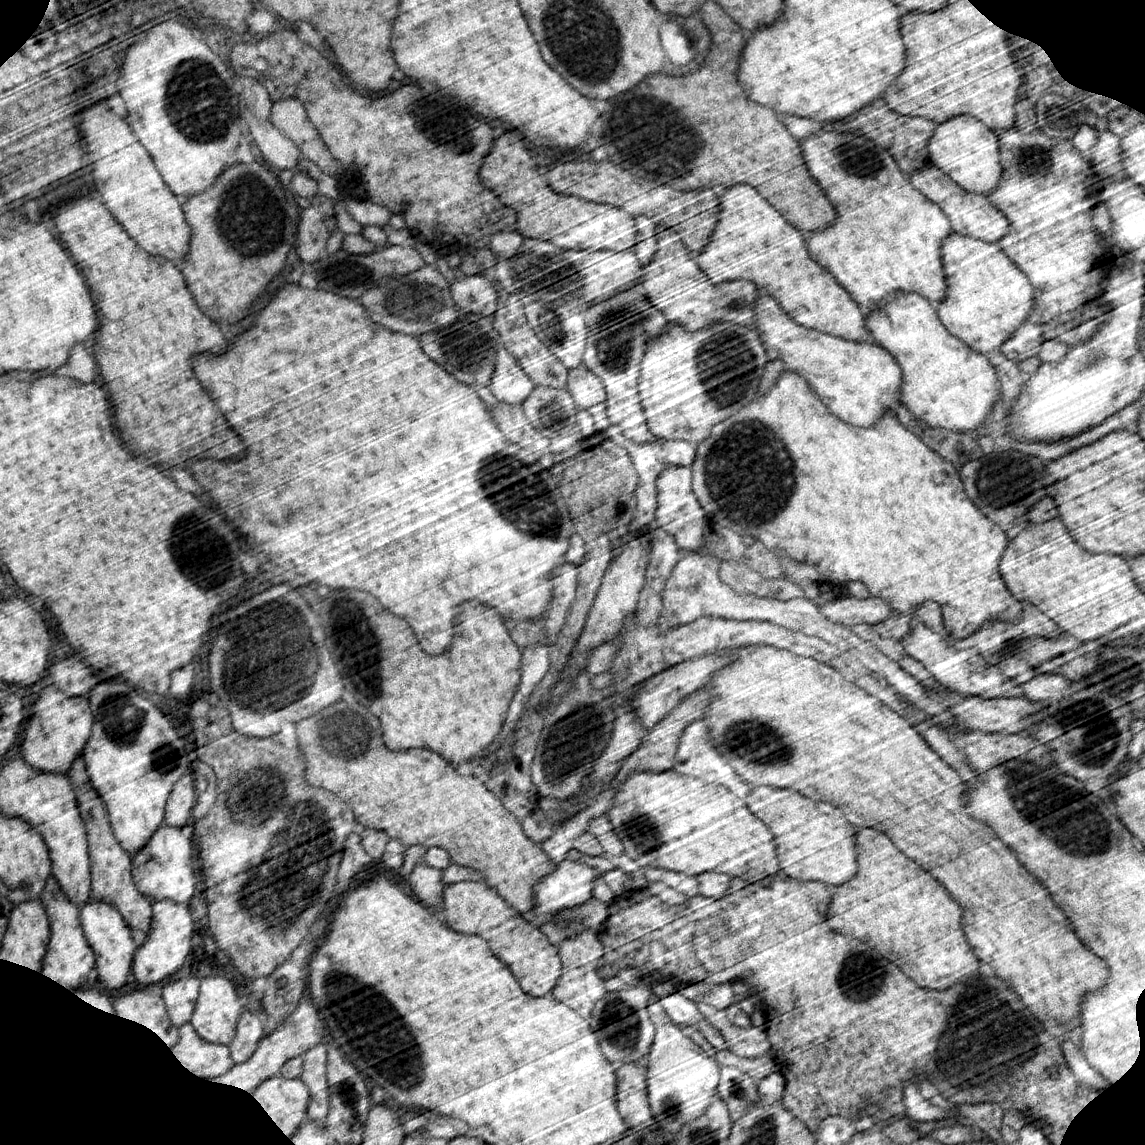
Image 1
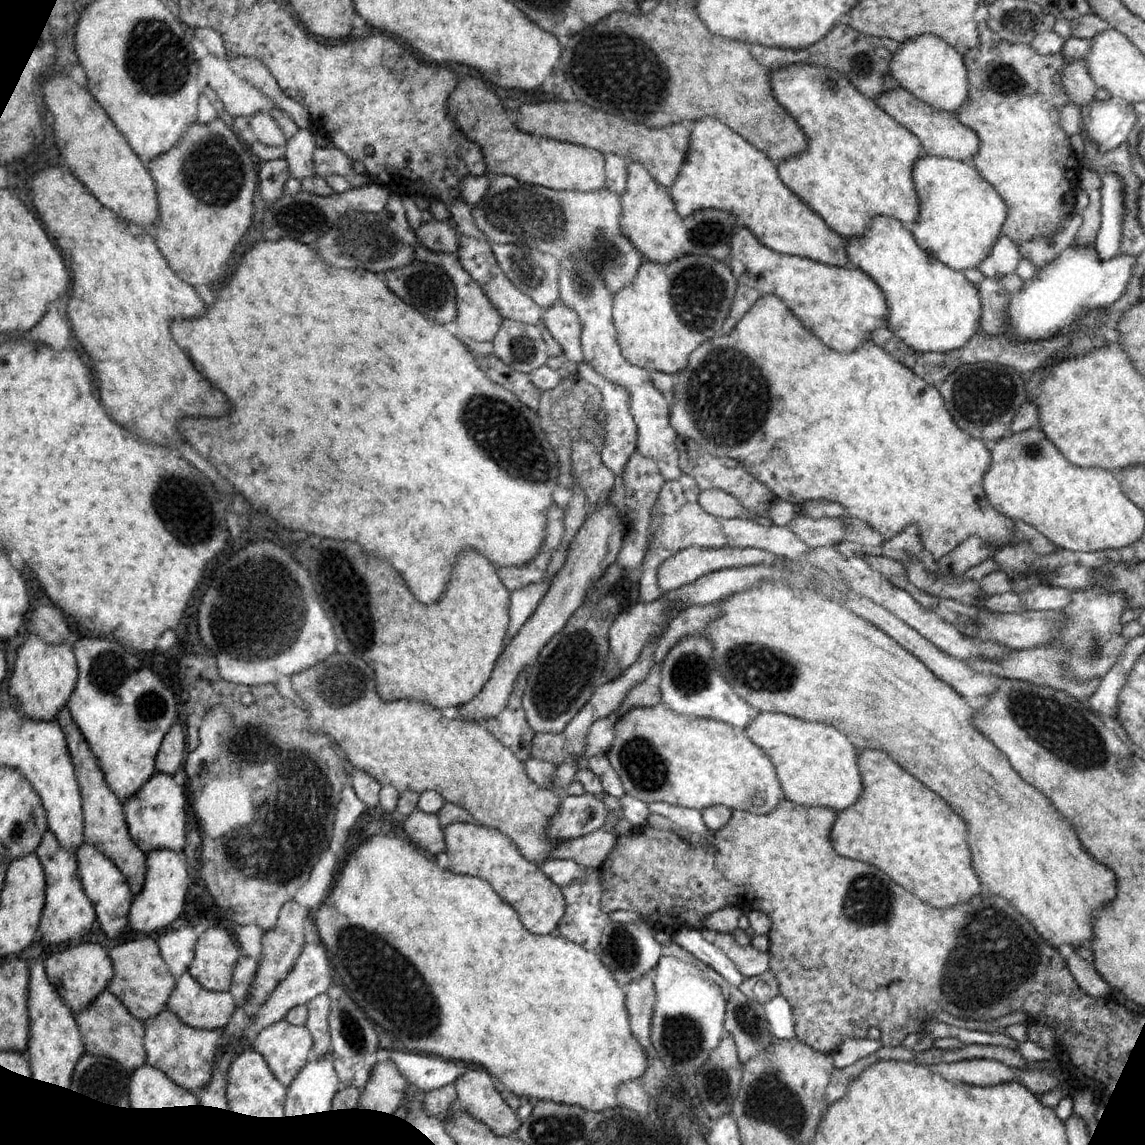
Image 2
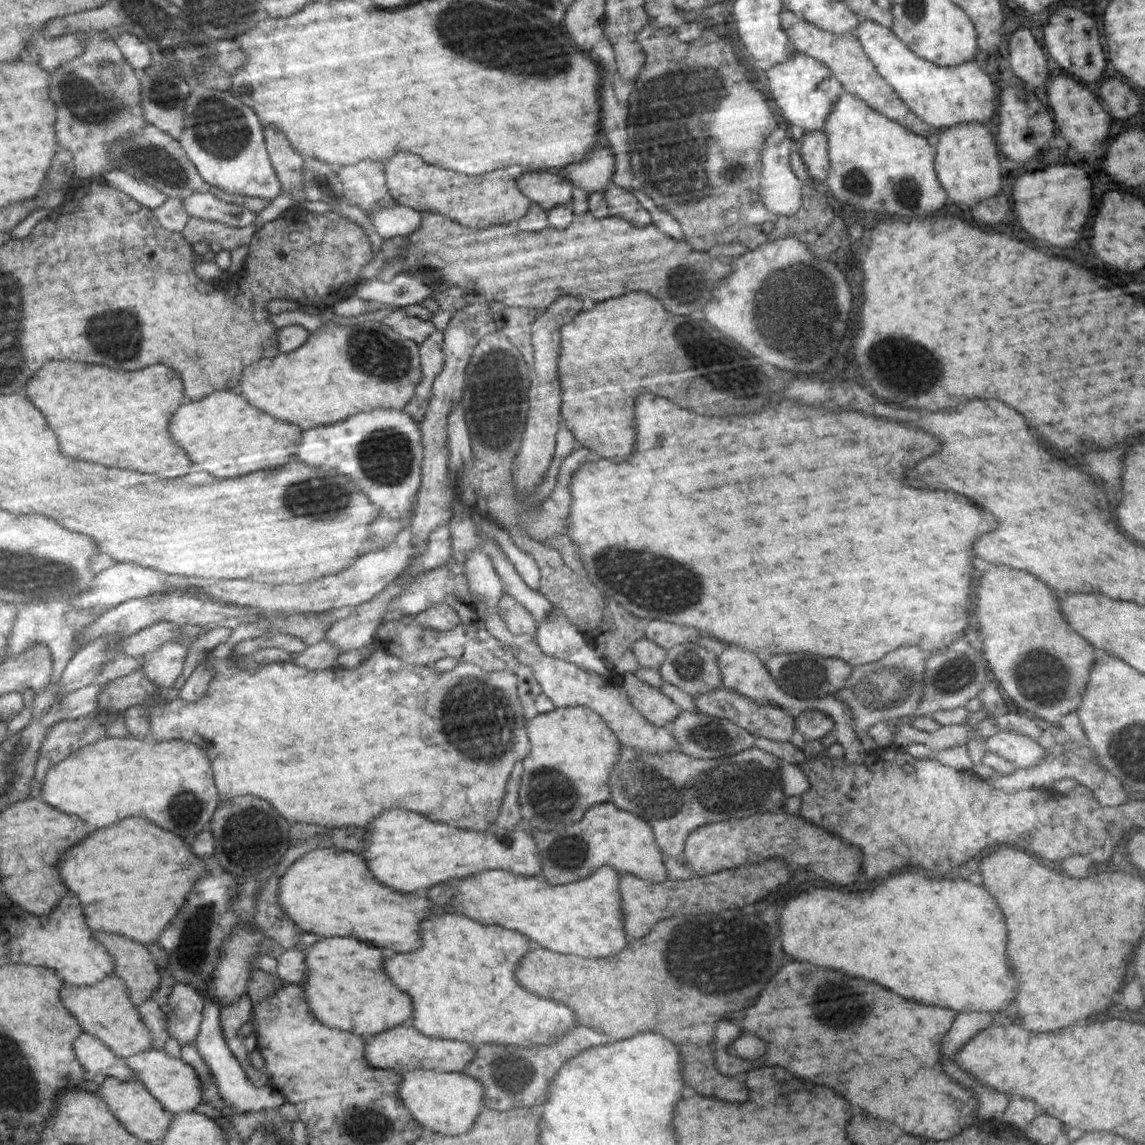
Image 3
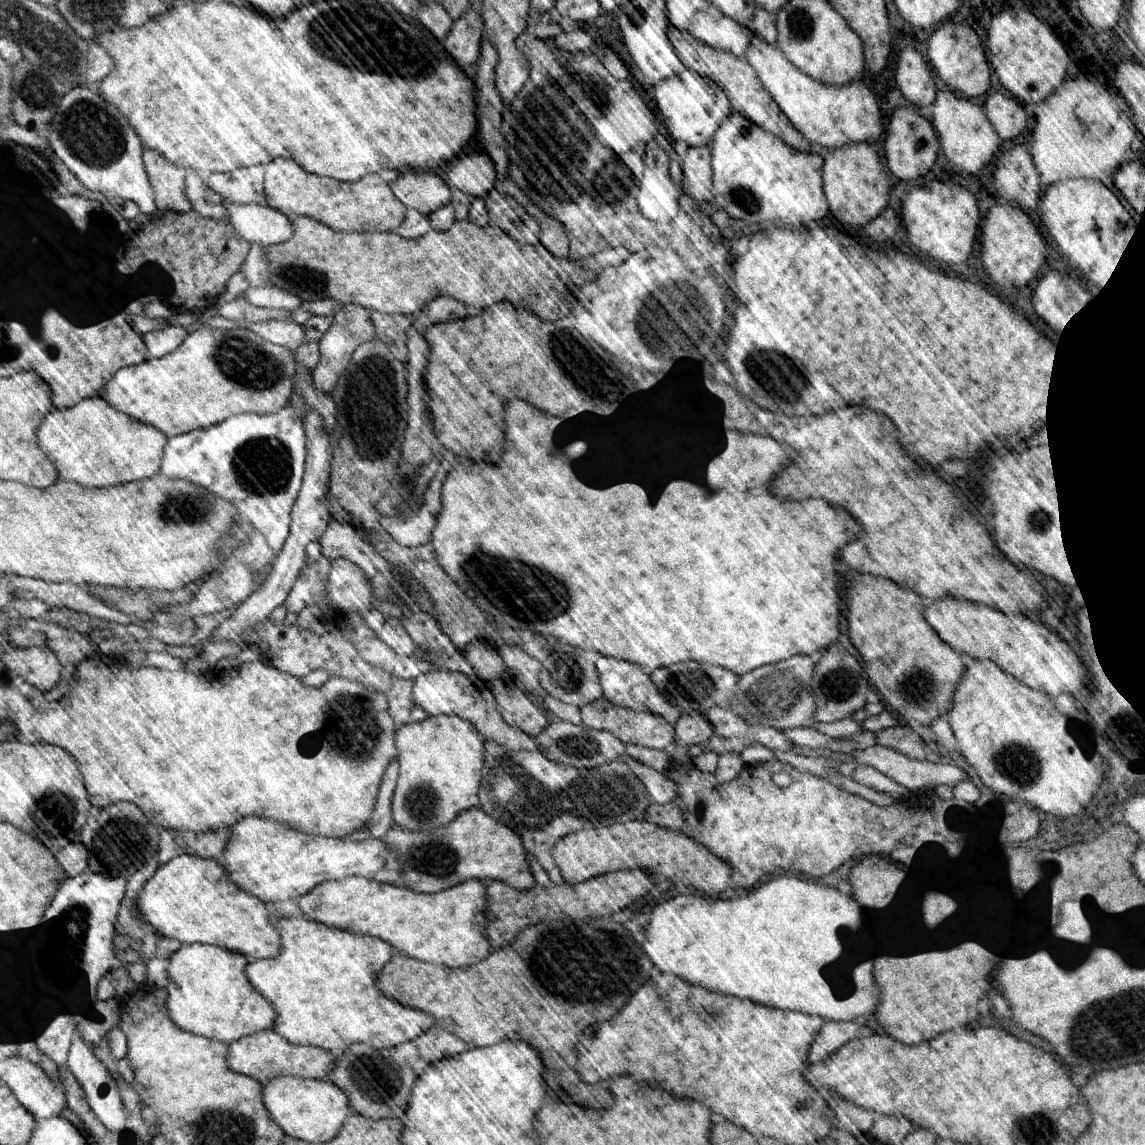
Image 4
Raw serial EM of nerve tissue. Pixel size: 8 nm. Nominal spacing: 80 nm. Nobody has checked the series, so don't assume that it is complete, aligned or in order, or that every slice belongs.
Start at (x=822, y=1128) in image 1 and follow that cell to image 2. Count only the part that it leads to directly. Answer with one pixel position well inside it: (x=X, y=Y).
(x=850, y=1051)

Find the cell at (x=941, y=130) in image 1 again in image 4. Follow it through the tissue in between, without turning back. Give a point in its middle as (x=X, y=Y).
(x=316, y=1110)

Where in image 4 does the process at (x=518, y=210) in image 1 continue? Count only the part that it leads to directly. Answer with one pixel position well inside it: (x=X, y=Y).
(x=584, y=855)

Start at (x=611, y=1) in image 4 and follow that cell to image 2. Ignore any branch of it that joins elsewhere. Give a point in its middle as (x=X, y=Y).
(x=177, y=948)

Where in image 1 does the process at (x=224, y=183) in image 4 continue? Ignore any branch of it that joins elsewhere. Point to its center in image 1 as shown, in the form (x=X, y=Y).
(x=579, y=984)

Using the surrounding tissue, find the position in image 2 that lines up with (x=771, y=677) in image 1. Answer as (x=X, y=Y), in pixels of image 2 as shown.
(x=755, y=600)

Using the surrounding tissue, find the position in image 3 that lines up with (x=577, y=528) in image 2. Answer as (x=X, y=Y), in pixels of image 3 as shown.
(x=556, y=533)

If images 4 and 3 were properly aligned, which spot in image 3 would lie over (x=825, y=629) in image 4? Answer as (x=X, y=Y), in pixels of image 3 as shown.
(x=947, y=618)

